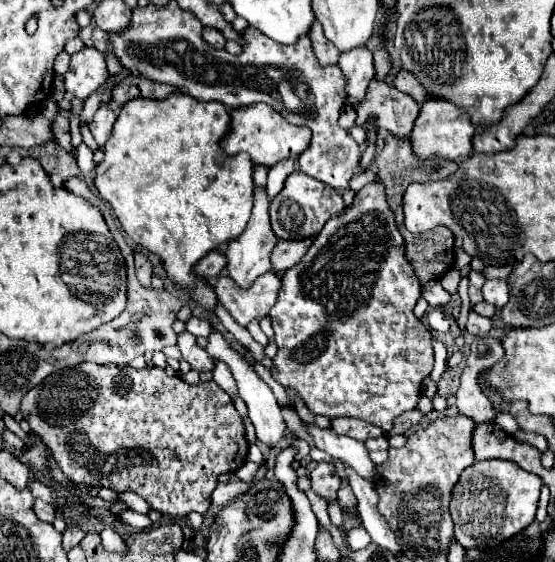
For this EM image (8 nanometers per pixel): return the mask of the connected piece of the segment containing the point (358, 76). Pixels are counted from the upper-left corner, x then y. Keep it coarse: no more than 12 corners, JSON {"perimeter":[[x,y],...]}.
{"perimeter":[[371,50],[341,54],[339,68],[347,80],[347,102],[365,100],[375,76]]}

